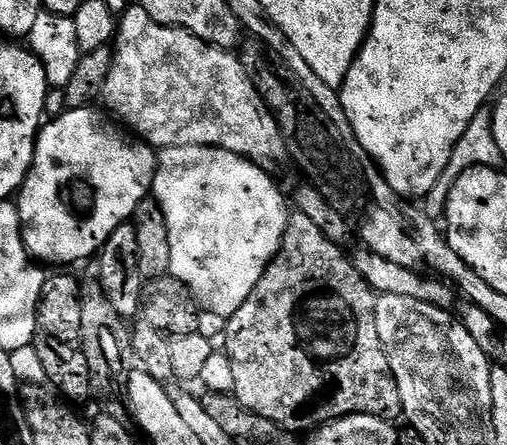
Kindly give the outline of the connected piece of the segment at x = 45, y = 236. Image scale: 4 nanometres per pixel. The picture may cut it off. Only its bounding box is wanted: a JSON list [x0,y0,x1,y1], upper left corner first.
[17,106,157,264]

